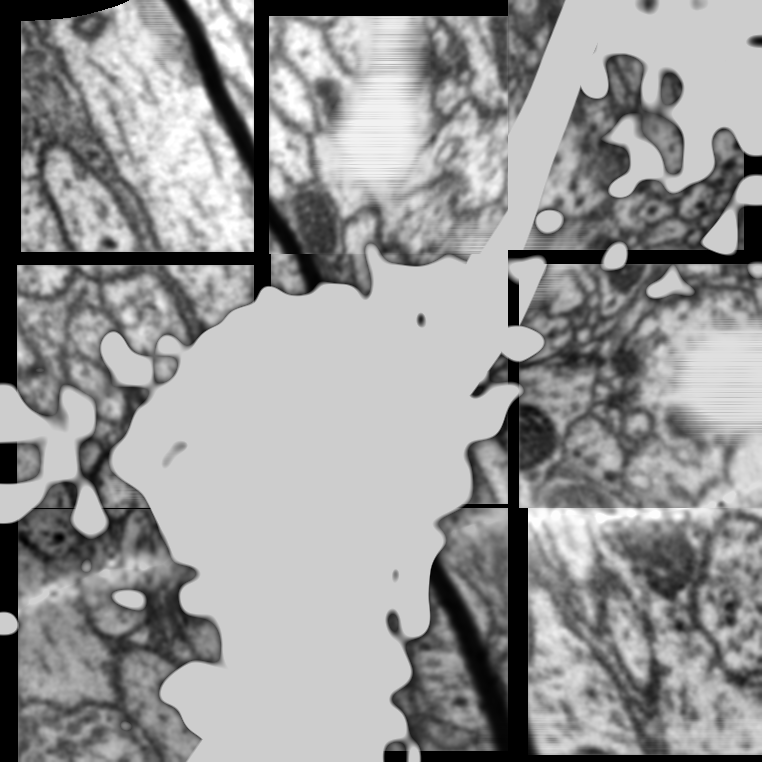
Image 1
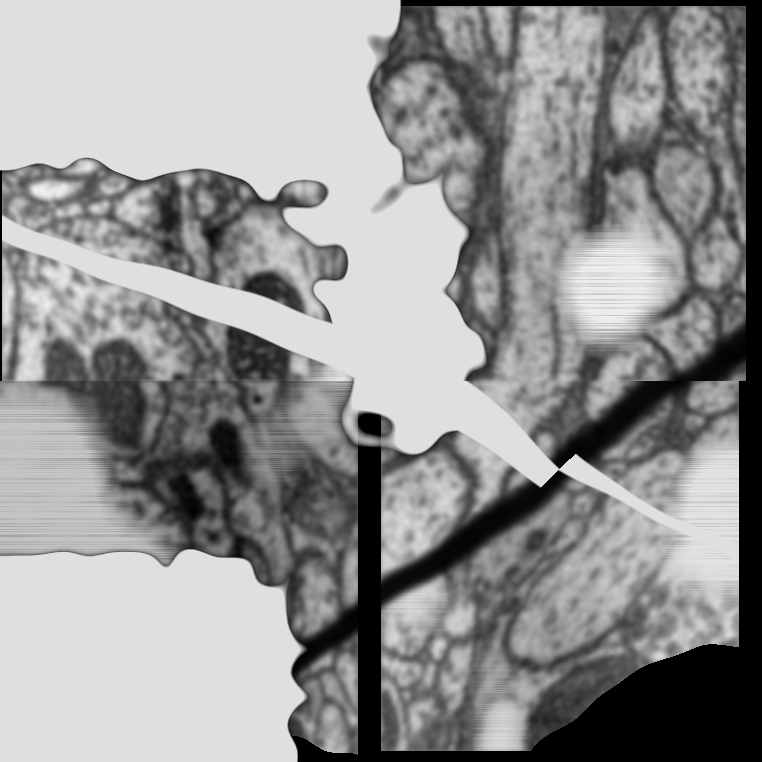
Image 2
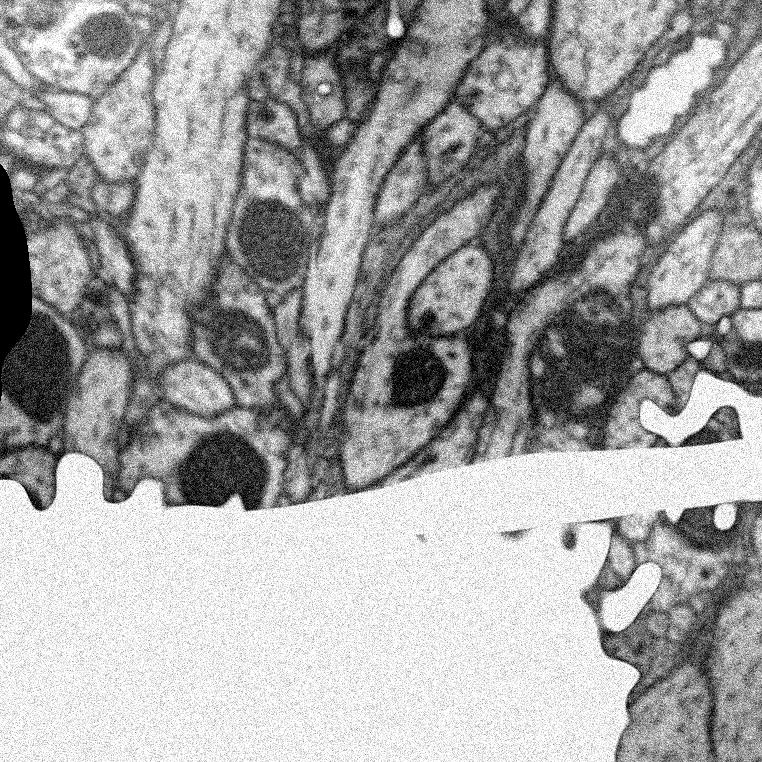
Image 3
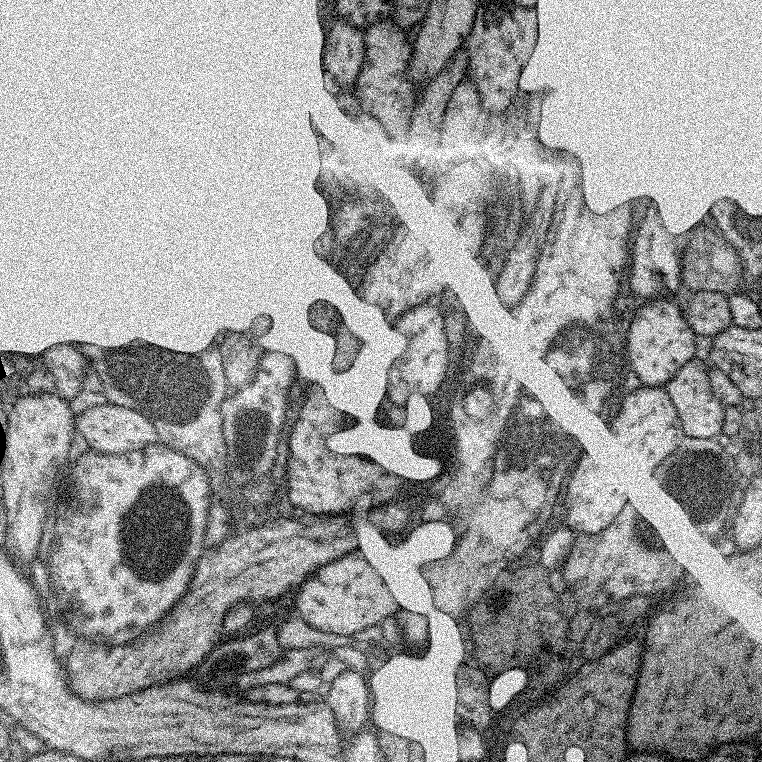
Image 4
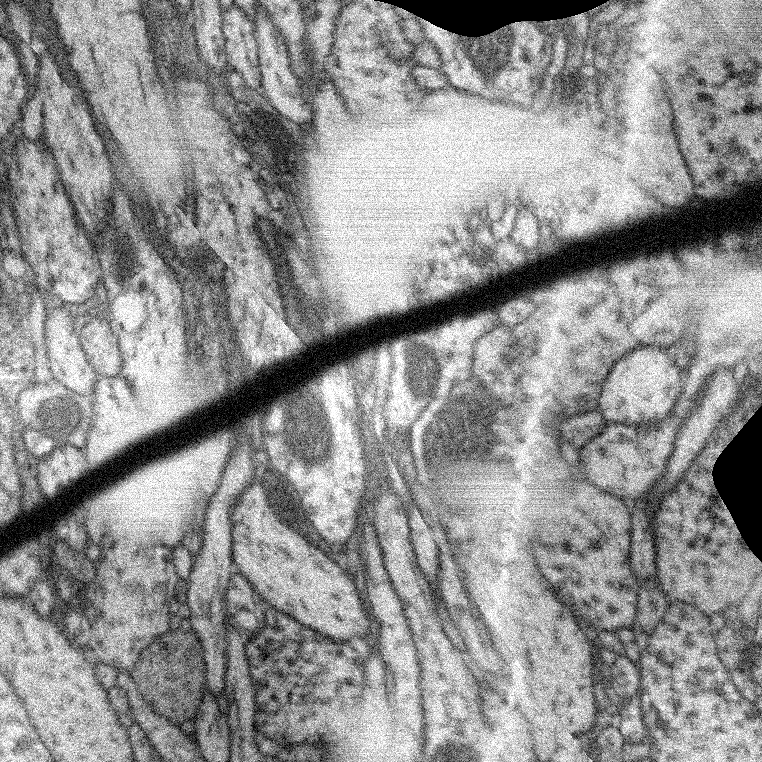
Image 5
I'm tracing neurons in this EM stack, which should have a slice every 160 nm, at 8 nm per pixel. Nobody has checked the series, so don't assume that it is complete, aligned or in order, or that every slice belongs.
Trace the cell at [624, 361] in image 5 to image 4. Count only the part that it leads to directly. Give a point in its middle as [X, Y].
[39, 428]

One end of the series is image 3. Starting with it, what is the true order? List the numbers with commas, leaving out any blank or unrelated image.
3, 4, 2, 1, 5

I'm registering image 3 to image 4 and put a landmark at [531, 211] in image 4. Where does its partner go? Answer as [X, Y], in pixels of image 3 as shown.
[576, 196]

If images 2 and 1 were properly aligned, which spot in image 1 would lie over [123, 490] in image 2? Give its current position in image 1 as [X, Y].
[716, 524]

